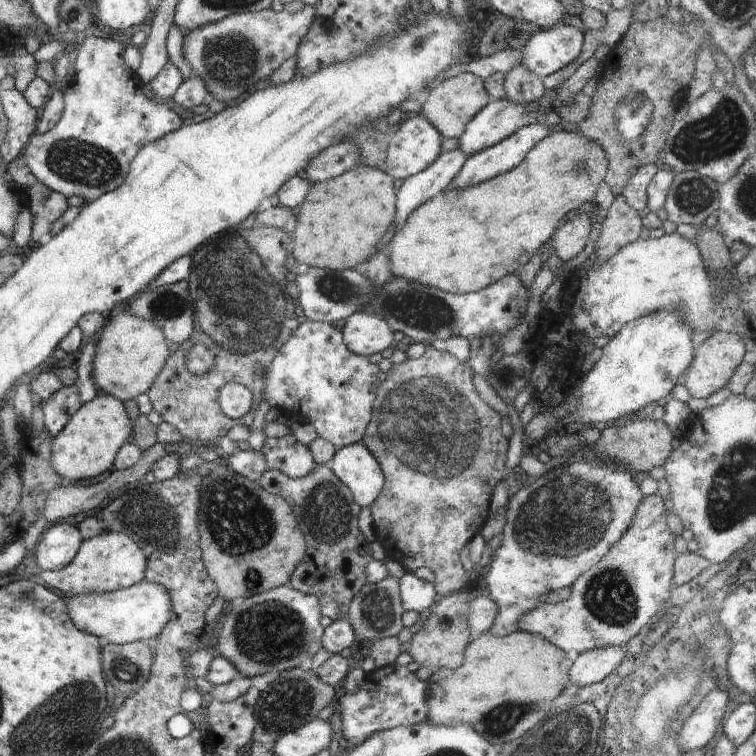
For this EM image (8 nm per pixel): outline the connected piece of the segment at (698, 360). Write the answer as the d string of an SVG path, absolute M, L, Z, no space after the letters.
M715 331L712 336L706 338L700 348L695 349L694 360L687 368L684 386L692 397L707 399L717 390L727 386L728 380L734 371L743 362L745 352L745 340L736 332Z

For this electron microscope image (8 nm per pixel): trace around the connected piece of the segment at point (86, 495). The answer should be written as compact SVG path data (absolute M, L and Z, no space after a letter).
M156 442L150 448L141 451L140 458L138 459L138 462L134 464L134 466L126 468L126 470L114 469L114 472L110 472L108 478L106 478L106 480L102 480L102 482L90 484L89 486L82 486L78 482L64 483L60 487L55 488L47 496L42 512L49 523L49 526L51 526L53 523L60 522L62 518L78 516L78 514L82 512L90 512L90 510L94 510L96 506L100 506L100 503L103 499L110 496L112 492L116 492L118 488L122 488L122 486L126 486L126 484L130 484L130 482L140 480L144 474L151 470L152 465L159 458L166 456L166 454L169 452L175 451L175 448L175 446L171 447L162 444L161 442Z

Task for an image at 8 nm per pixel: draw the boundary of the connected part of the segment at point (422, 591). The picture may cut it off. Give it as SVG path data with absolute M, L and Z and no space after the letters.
M414 572L405 573L399 578L400 598L405 611L418 611L431 608L436 596L435 583L425 581L414 575Z

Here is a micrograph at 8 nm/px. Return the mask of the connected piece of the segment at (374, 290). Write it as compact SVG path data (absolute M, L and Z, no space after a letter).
M307 267L290 277L300 292L297 300L308 319L334 324L358 311L374 314L384 318L393 331L400 330L414 343L422 342L426 346L434 343L437 338L446 340L451 336L464 336L469 341L481 338L486 332L501 331L501 336L504 336L510 328L516 326L517 318L523 317L530 297L530 291L522 285L517 274L503 276L485 290L461 295L398 276L378 286L372 284L366 274L358 272L357 268L335 271Z

